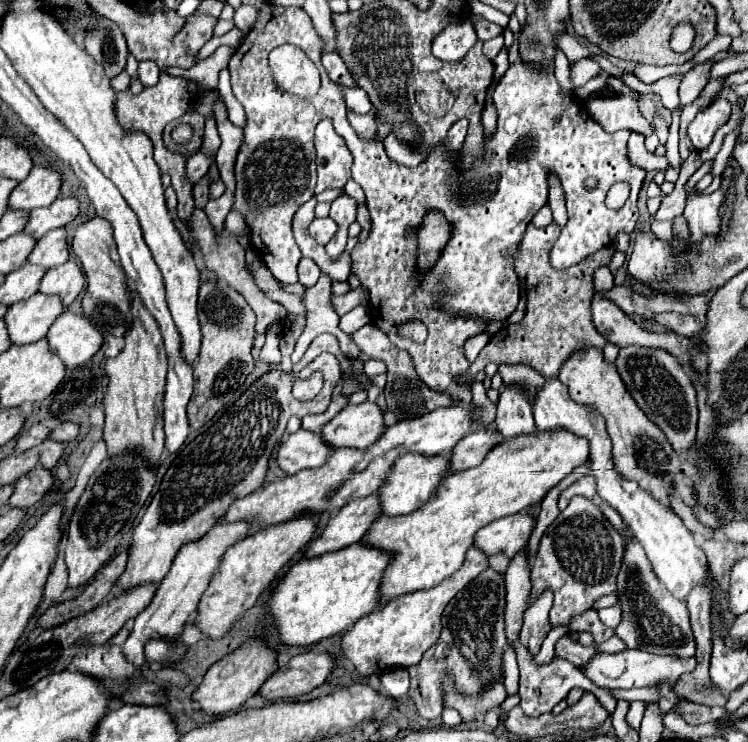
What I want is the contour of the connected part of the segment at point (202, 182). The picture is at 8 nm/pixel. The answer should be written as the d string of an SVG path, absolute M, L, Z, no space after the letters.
M206 174L204 178L200 178L194 186L194 200L196 200L196 206L198 208L204 208L206 202L208 202L208 188L210 188L210 176Z

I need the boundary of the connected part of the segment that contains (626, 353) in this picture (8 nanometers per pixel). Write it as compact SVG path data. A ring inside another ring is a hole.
M626 346L620 348L618 354L618 374L626 382L626 390L630 392L638 408L662 428L672 448L678 454L690 450L690 446L696 440L696 422L698 422L696 388L692 384L692 376L686 374L680 362L662 348Z

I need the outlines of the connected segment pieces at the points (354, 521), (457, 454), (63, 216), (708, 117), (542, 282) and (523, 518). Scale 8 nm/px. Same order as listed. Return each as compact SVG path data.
M376 494L348 502L344 508L340 508L338 514L328 520L324 532L308 544L308 548L304 550L304 558L316 558L360 542L360 538L366 534L368 526L378 518L378 514L380 504Z
M480 428L476 432L470 432L448 454L448 472L452 474L452 472L460 472L460 470L480 464L484 456L488 454L488 450L494 444L498 444L498 440L500 440L500 434L492 428L488 430Z
M70 196L70 198L58 198L56 202L52 202L46 208L32 210L32 216L30 216L30 220L28 220L28 224L26 224L24 230L30 236L42 238L46 232L56 230L60 226L66 226L78 214L80 214L80 202L78 202L78 198L74 198L74 196Z
M716 98L706 110L698 112L698 116L688 126L688 136L696 150L702 150L712 142L716 130L726 124L730 112L732 104L726 98Z
M528 224L520 252L516 254L516 272L524 280L528 288L528 310L522 322L508 326L504 338L504 328L492 336L492 340L484 346L484 350L478 354L474 364L466 370L464 378L466 384L472 386L476 374L484 370L486 364L526 364L540 372L544 378L556 378L556 372L560 370L560 364L576 352L580 346L598 346L604 348L606 340L598 334L594 322L592 322L592 298L596 294L594 290L594 270L600 266L608 266L614 254L612 246L604 246L594 256L588 256L582 264L572 266L570 270L556 272L550 268L548 252L552 244L556 242L556 236L560 234L558 224L550 224L546 228L534 228Z
M518 512L506 518L494 520L492 524L480 528L474 536L474 546L482 550L486 556L502 552L508 558L512 558L528 544L528 538L534 526L536 526L536 520L532 520L528 512Z

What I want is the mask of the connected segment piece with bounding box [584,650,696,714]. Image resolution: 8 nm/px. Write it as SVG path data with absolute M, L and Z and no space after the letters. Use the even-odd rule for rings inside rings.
M624 650L618 654L598 654L594 660L590 660L590 664L584 668L584 674L598 686L606 686L610 690L614 688L632 688L632 686L650 686L656 688L664 700L658 702L660 712L666 714L672 710L672 706L680 700L676 696L676 692L672 692L672 688L668 688L668 684L672 684L672 680L684 672L692 672L696 666L694 658L680 658L680 656L658 656L658 654L650 654L644 650Z

